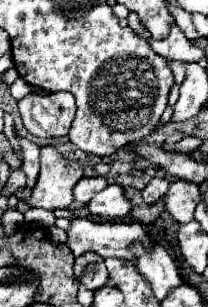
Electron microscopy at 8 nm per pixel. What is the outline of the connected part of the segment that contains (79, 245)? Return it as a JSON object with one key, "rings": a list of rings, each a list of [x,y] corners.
{"rings":[[[77,217],[71,219],[67,229],[67,247],[75,257],[95,251],[101,257],[131,259],[131,253],[127,253],[127,245],[131,241],[143,241],[143,245],[153,243],[141,223],[93,223]]]}

